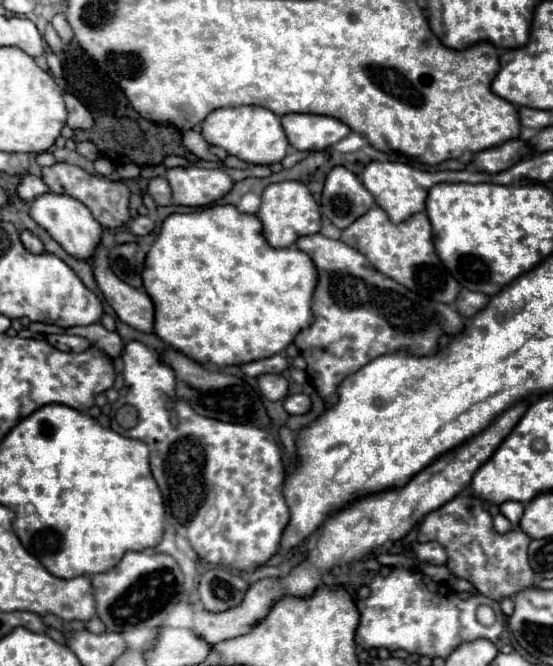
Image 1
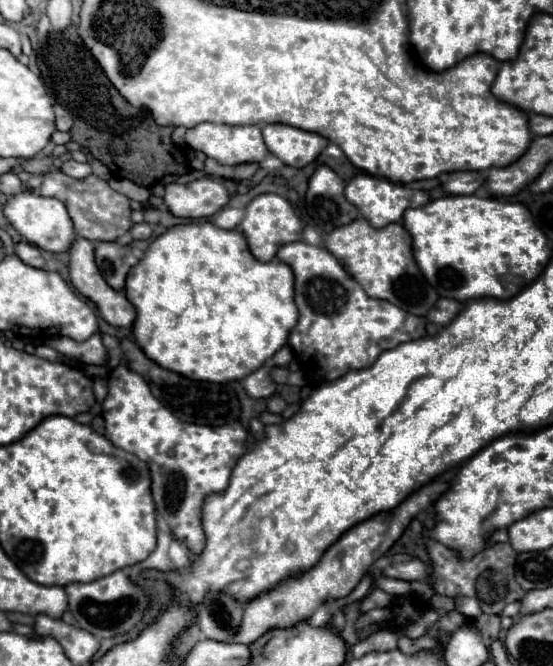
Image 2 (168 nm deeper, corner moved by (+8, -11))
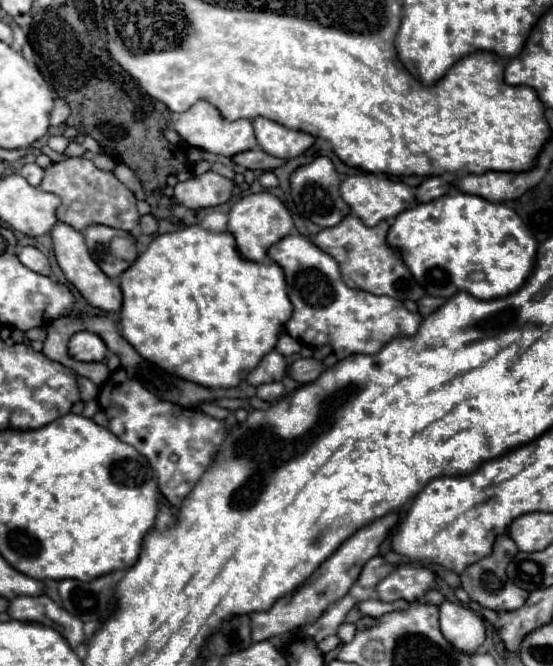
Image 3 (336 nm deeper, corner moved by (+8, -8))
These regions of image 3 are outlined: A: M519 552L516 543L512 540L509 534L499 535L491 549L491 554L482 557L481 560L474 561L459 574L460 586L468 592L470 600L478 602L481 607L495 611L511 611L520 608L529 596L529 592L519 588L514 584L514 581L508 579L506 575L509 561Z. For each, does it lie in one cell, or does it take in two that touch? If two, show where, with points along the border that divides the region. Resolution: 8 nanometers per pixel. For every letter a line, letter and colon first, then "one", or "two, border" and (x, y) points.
A: one

